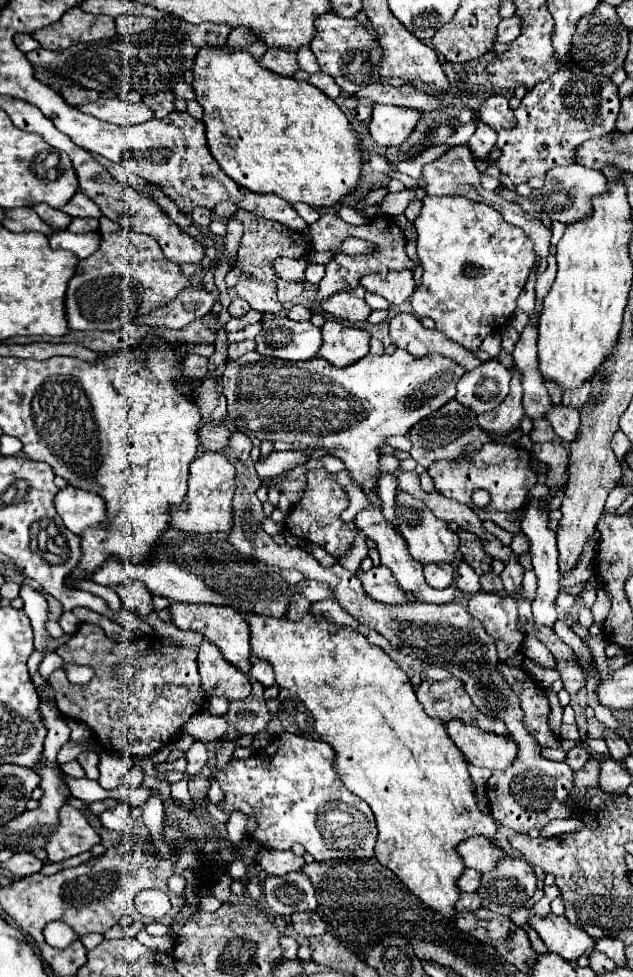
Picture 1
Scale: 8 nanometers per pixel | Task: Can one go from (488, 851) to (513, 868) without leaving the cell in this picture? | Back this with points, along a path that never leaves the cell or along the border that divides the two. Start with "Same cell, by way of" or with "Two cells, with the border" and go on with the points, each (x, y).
Two cells, with the border (481, 874), (493, 871), (502, 862), (502, 859), (505, 856), (511, 857), (512, 859), (522, 858)

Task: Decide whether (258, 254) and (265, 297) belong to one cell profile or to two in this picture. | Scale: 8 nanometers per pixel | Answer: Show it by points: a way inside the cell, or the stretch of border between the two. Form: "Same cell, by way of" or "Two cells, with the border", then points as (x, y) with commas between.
Two cells, with the border (232, 291), (233, 288), (236, 286), (236, 283), (240, 281), (241, 275), (248, 274), (263, 282), (276, 283), (277, 298), (283, 304)

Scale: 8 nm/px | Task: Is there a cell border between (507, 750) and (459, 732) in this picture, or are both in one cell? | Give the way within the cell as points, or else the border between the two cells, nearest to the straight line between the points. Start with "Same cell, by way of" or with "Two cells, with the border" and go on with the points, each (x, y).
Same cell, by way of (483, 745)

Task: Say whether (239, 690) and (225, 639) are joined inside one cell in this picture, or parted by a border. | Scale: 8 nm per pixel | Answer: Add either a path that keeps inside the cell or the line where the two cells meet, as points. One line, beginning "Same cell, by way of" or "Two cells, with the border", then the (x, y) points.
Two cells, with the border (205, 638), (210, 643), (218, 646), (226, 661), (229, 661), (240, 671), (249, 674)

